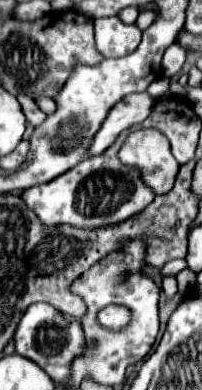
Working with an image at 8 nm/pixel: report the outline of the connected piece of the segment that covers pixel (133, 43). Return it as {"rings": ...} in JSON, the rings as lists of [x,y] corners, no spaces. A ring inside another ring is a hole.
{"rings":[[[118,16],[95,20],[97,50],[105,58],[121,58],[131,54],[141,42],[142,31],[137,25],[126,25]]]}

